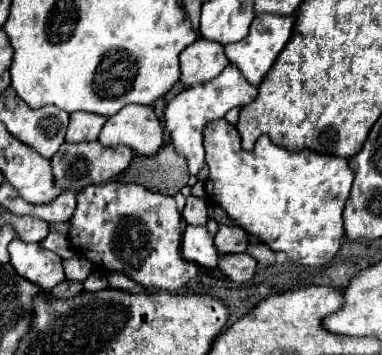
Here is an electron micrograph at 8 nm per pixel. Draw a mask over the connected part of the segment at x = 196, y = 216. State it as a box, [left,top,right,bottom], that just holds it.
[183,194,207,224]

